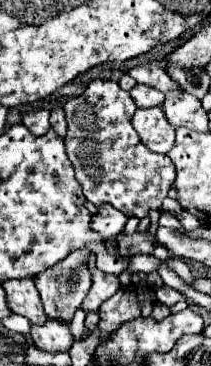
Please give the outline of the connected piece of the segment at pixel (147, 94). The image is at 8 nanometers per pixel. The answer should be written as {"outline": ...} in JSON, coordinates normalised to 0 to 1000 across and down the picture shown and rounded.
{"outline":[[[649,230],[621,246],[621,268],[649,284],[649,295],[725,295],[725,290],[763,290],[782,273],[782,257],[763,246],[735,246],[716,235],[678,235]]]}

